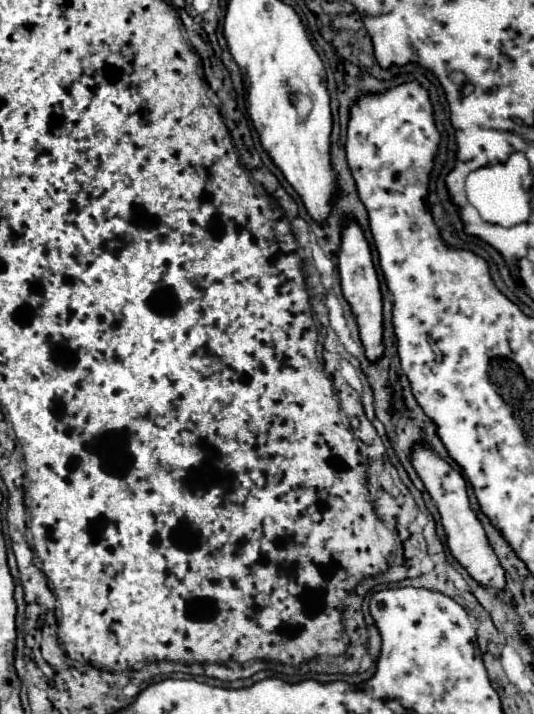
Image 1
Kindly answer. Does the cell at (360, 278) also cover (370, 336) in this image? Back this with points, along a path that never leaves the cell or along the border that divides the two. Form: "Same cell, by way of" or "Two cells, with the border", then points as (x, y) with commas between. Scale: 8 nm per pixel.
Same cell, by way of (375, 318)

